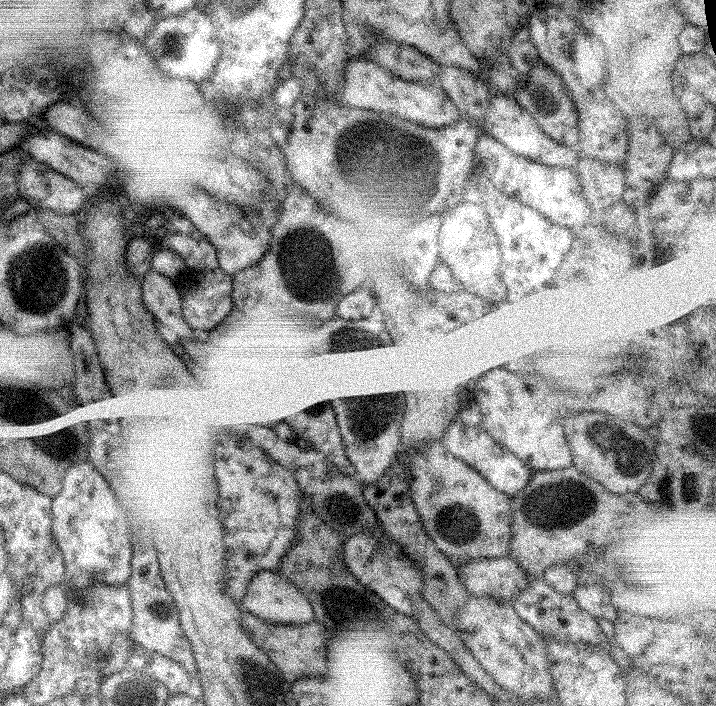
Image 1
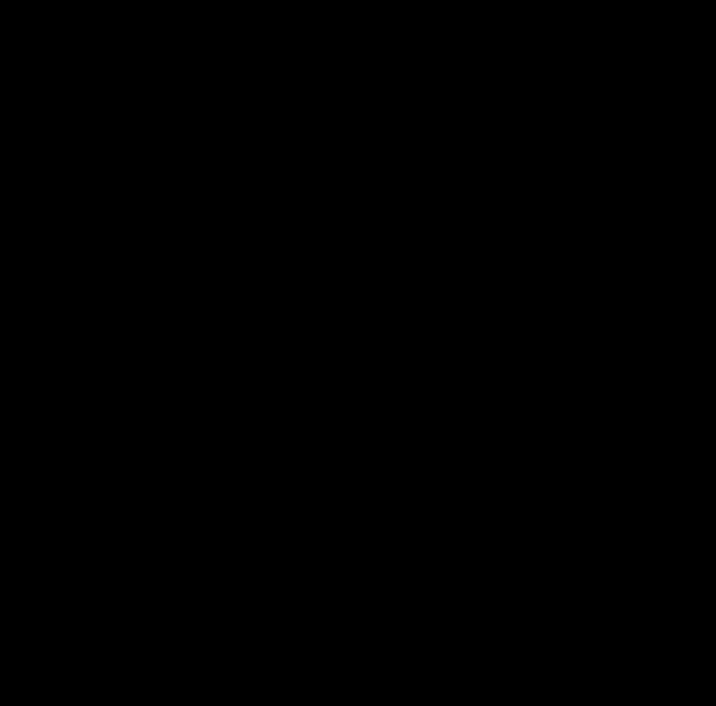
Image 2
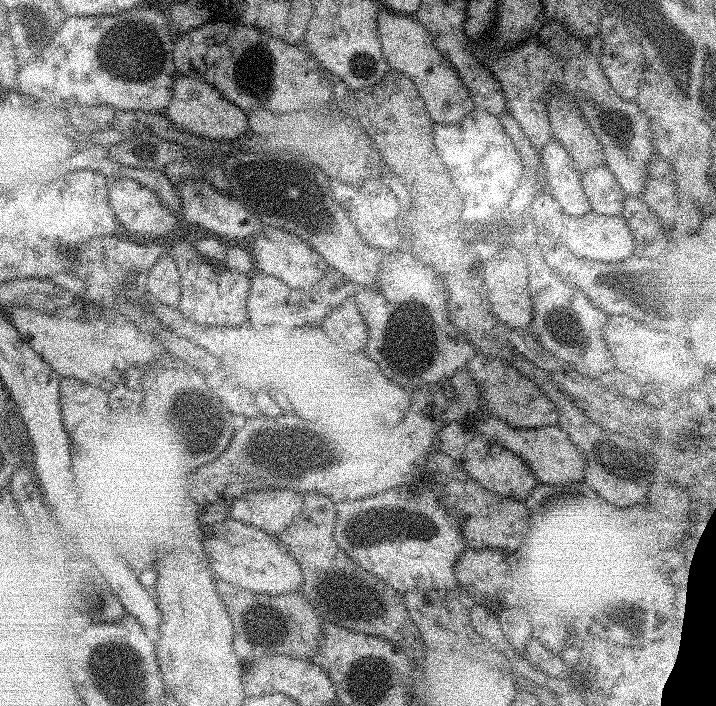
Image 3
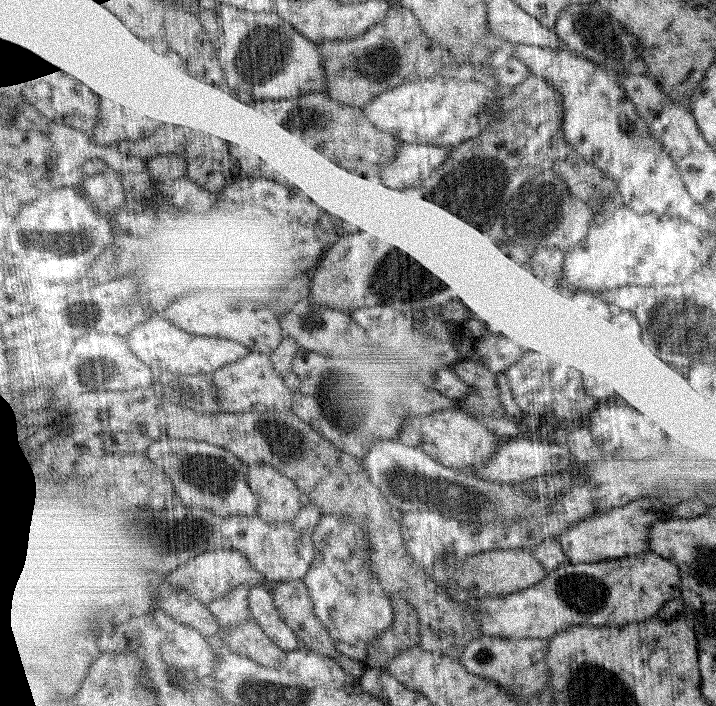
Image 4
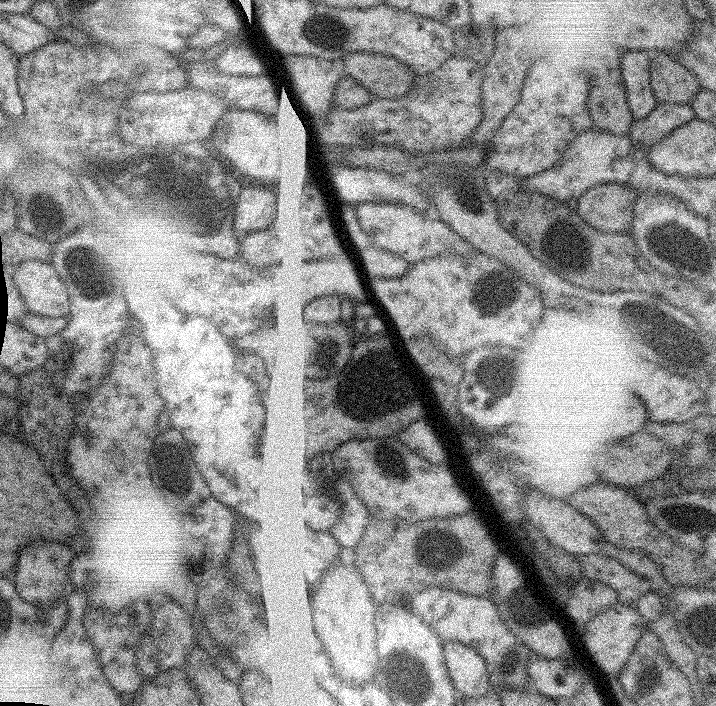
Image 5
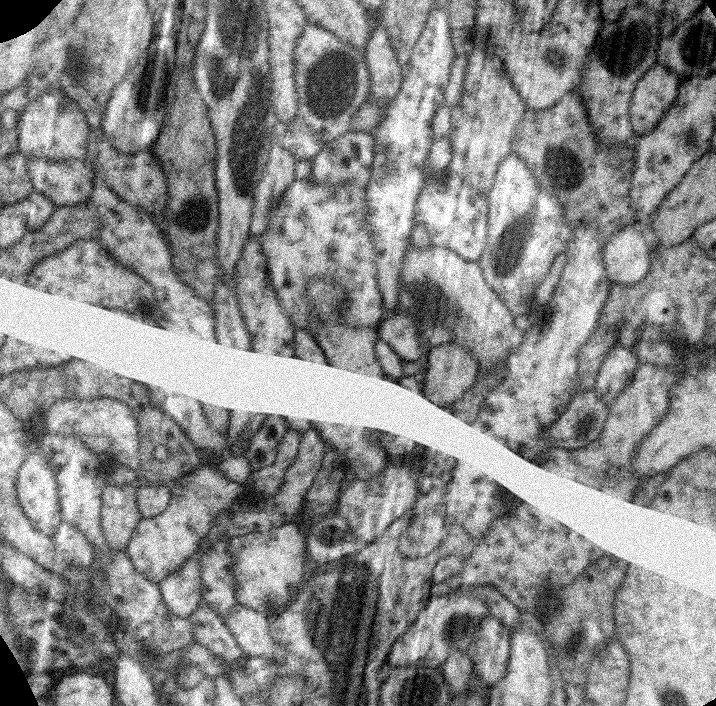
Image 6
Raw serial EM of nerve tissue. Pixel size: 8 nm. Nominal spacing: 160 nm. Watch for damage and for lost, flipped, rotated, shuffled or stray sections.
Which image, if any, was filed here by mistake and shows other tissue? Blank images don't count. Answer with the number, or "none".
none

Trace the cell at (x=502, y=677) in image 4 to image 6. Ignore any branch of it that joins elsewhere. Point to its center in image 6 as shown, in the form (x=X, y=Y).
(x=37, y=487)

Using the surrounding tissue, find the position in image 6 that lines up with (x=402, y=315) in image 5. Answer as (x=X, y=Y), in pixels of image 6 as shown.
(x=333, y=305)

